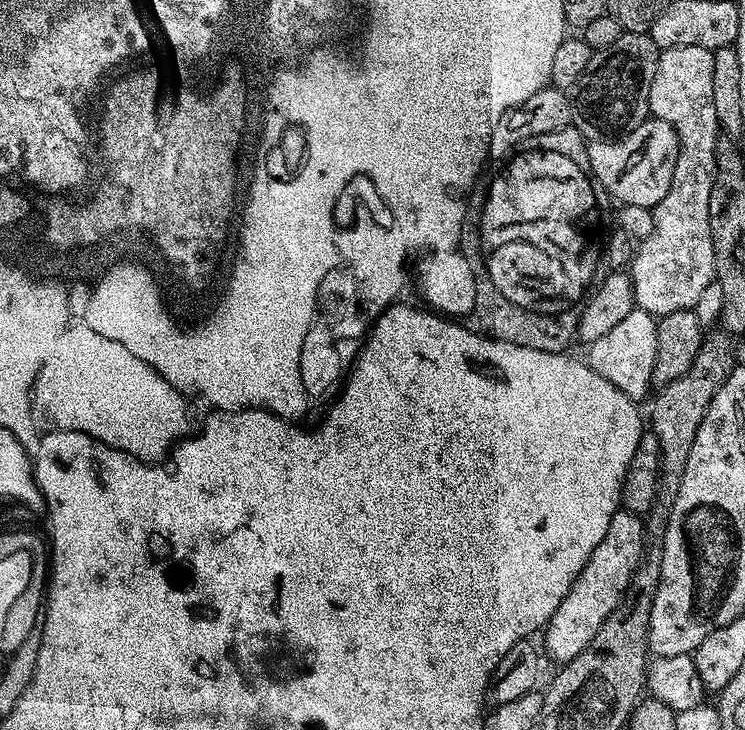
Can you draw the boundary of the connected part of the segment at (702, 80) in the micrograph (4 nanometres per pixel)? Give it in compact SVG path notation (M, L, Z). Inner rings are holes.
M674 46L665 48L658 58L658 70L654 70L654 82L650 82L650 98L648 99L649 113L655 119L666 122L672 128L675 139L680 139L680 148L675 149L676 162L672 166L672 181L670 190L652 208L652 227L653 230L645 240L639 241L635 249L630 265L630 275L632 278L632 293L635 298L635 307L641 312L649 312L650 315L657 318L666 314L674 314L674 310L686 310L687 308L695 309L698 298L702 298L702 290L710 286L716 279L716 263L714 262L714 242L710 238L710 190L714 190L714 174L716 173L716 141L720 132L720 123L716 120L714 114L714 58L712 57L713 49L703 48L702 46Z

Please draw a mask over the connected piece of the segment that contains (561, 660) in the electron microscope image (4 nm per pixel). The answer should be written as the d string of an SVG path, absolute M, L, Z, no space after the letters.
M618 510L614 514L614 518L610 518L610 526L606 530L606 535L603 536L602 542L598 542L598 546L594 546L586 566L582 566L582 574L578 574L578 578L574 578L574 586L570 586L566 598L562 598L562 602L558 602L558 610L554 610L554 614L542 629L545 648L543 648L543 651L546 653L546 656L546 651L548 651L549 658L557 660L557 665L563 666L578 654L582 654L582 650L586 650L586 646L590 646L594 634L598 634L598 630L602 630L602 622L606 622L606 618L610 618L610 614L624 596L624 591L628 588L632 575L635 574L636 568L639 566L643 556L643 519L633 512Z

